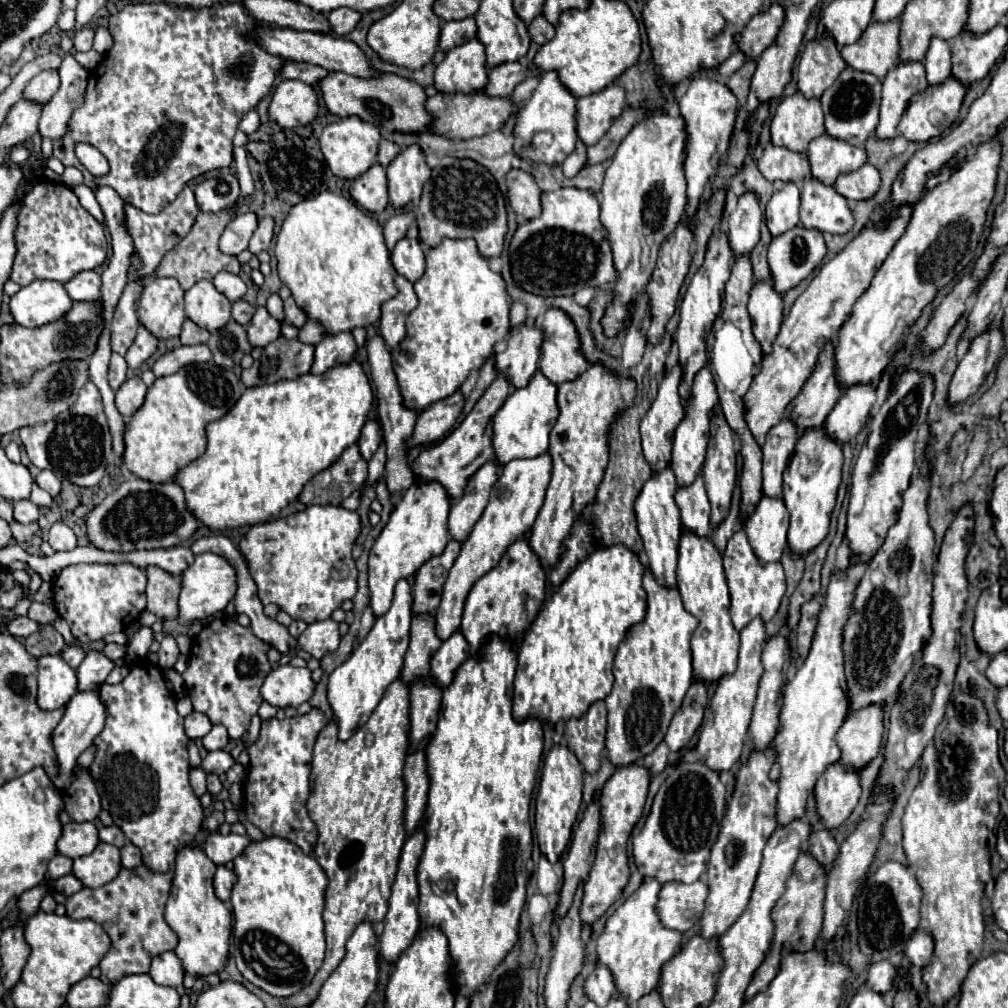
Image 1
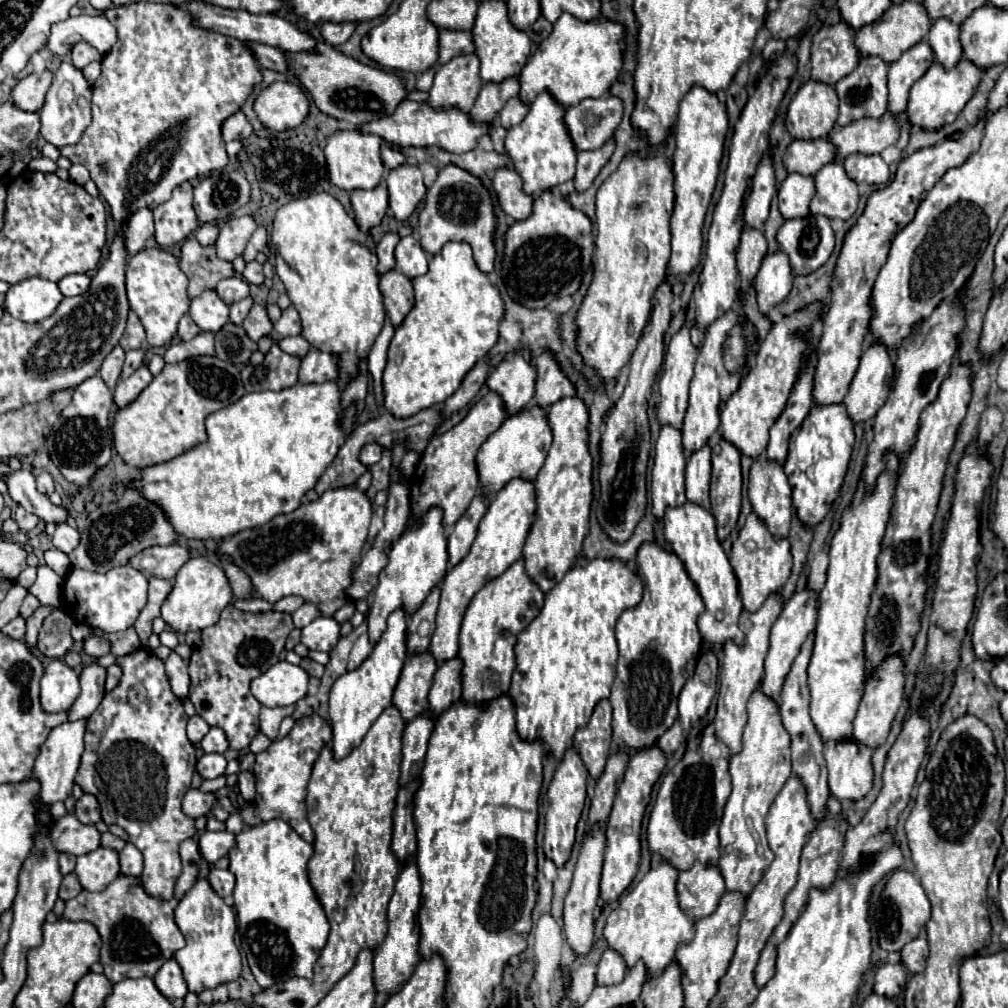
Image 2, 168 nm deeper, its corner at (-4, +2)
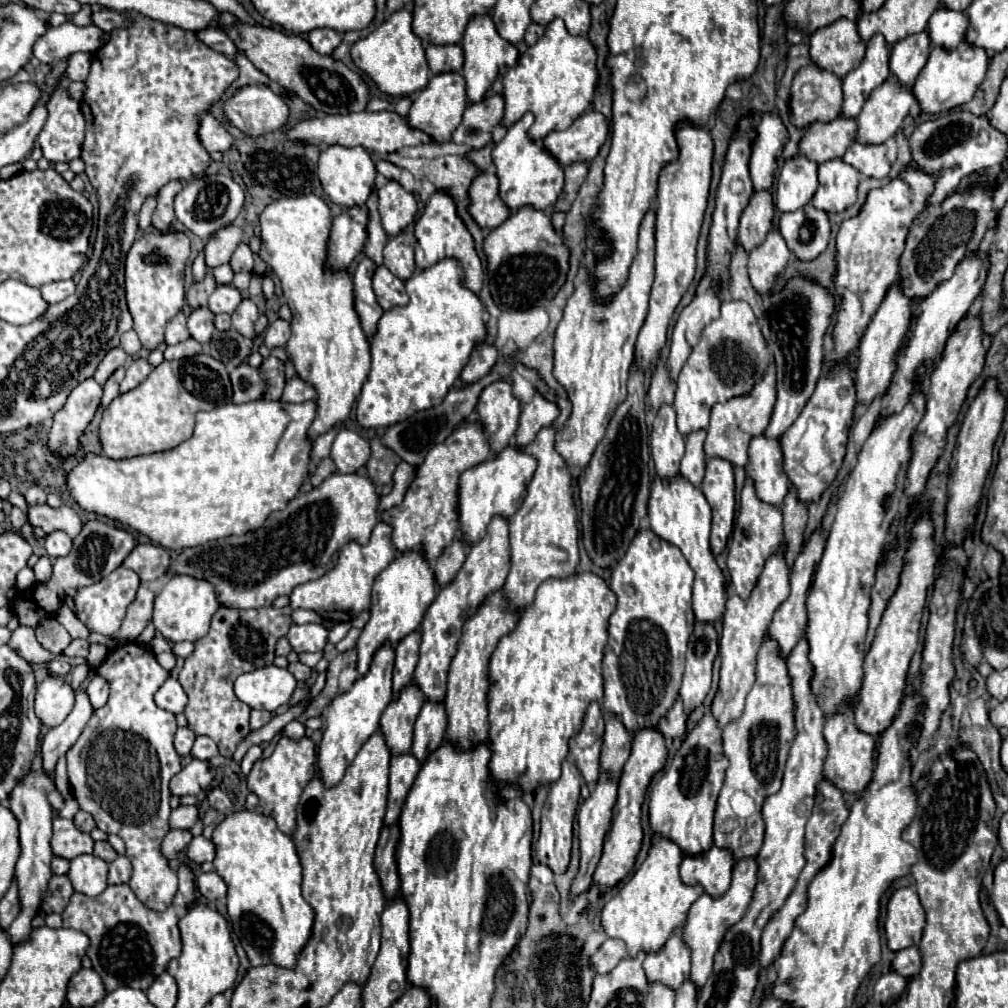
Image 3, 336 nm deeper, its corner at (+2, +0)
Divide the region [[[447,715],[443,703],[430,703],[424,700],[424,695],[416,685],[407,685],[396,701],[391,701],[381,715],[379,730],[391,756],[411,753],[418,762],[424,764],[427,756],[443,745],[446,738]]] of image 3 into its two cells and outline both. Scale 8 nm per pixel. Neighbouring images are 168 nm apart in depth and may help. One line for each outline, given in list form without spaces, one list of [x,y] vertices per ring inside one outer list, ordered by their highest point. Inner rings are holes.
[[[407,685],[396,701],[391,701],[381,715],[379,730],[391,756],[411,753],[414,725],[424,700],[416,685]]]
[[[425,701],[414,725],[411,755],[424,764],[427,756],[443,745],[446,738],[447,715],[443,703]]]

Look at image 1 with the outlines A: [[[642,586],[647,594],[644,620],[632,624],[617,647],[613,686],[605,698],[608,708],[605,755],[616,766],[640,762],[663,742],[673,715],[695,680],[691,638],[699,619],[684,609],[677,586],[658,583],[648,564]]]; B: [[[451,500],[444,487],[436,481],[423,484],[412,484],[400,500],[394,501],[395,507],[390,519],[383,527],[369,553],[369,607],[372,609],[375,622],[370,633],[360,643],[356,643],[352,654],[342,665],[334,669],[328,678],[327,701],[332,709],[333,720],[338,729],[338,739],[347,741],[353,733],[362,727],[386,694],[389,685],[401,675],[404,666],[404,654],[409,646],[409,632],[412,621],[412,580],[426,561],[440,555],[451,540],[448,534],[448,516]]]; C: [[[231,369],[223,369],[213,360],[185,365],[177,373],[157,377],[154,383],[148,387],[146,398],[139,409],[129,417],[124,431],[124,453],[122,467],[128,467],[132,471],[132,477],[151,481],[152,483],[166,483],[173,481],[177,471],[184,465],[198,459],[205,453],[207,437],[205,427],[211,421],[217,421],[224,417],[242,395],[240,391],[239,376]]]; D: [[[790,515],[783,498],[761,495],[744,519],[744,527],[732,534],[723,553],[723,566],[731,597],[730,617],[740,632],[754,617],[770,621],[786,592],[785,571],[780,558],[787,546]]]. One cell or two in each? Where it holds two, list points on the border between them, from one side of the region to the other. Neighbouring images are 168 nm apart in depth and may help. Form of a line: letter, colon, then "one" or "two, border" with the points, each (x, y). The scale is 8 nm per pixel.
A: one
B: two, border (411, 581), (402, 578), (394, 586), (390, 606), (383, 614), (375, 618)
C: one
D: two, border (743, 528), (749, 545), (762, 562), (779, 561)

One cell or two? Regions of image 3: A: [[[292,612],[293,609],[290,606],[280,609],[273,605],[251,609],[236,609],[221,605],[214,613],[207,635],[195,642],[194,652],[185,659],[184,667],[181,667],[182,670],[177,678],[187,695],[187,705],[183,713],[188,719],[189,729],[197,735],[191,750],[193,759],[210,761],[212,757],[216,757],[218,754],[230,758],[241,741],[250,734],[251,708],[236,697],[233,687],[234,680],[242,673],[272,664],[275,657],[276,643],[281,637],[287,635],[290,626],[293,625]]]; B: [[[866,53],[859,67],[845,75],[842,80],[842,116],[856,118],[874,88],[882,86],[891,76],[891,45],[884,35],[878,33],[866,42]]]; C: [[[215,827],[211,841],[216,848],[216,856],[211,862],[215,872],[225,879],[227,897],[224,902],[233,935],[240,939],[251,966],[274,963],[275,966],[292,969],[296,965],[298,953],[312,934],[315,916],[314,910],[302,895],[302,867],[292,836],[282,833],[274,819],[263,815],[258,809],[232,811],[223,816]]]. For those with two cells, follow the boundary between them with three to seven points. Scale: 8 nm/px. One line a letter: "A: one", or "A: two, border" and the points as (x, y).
A: two, border (197, 736), (208, 736), (217, 747), (219, 753)
B: one
C: one

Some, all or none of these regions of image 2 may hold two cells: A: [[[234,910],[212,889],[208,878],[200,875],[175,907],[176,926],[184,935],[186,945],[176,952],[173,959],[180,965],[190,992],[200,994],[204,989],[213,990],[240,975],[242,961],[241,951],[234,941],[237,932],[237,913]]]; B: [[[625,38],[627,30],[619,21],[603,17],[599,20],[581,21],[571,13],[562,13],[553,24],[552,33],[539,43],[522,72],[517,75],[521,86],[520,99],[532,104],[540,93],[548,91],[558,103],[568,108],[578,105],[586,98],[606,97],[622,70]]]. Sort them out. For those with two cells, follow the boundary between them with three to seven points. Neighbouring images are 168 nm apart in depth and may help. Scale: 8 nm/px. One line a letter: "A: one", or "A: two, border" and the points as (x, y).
A: one
B: one

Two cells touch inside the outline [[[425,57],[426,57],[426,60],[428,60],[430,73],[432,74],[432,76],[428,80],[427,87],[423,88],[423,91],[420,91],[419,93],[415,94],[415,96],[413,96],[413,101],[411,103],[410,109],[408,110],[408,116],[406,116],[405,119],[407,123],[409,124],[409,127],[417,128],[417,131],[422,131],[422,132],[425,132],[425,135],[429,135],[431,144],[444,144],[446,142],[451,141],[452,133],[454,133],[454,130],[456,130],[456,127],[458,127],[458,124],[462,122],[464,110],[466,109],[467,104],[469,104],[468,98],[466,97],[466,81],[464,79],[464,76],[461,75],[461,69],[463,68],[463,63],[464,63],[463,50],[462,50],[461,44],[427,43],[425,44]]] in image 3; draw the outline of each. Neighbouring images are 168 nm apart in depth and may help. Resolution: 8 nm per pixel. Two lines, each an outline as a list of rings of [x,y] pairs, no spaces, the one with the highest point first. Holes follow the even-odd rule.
[[[425,44],[430,73],[461,72],[464,56],[461,44]]]
[[[443,72],[432,75],[427,87],[413,96],[408,116],[405,117],[409,127],[429,135],[431,144],[444,144],[451,141],[452,133],[462,122],[464,110],[467,107],[466,81],[461,72]]]

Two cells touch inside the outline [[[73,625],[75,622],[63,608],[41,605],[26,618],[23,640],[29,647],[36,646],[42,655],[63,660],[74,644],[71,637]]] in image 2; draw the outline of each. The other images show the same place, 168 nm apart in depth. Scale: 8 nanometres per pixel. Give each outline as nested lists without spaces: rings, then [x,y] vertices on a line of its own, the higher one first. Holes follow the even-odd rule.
[[[41,605],[30,617],[26,618],[26,634],[23,640],[27,646],[36,646],[41,625],[43,625],[44,619],[53,611],[57,611],[57,606]]]
[[[57,608],[57,611],[50,613],[44,619],[39,635],[37,635],[36,648],[38,651],[52,660],[63,660],[74,644],[71,637],[73,625],[75,622],[66,611],[63,611],[63,608]]]

